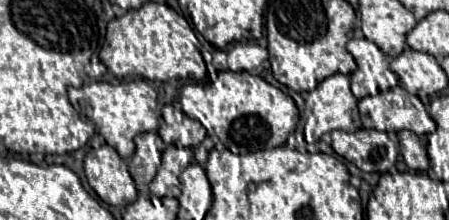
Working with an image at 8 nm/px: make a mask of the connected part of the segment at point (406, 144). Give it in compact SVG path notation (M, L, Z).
M400 130L398 140L400 140L400 154L404 156L404 162L408 164L408 168L426 172L430 168L430 160L428 160L426 148L420 144L420 138L410 130Z

